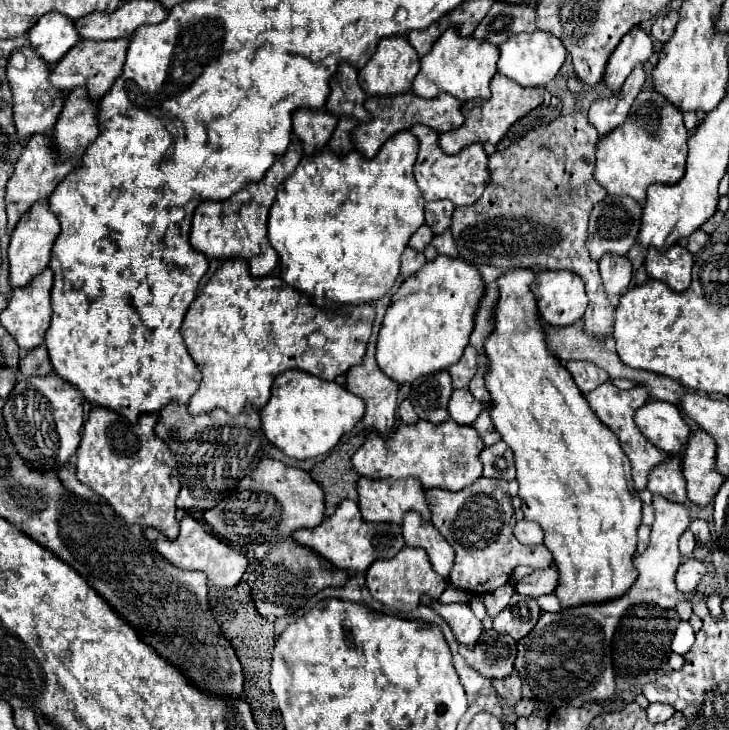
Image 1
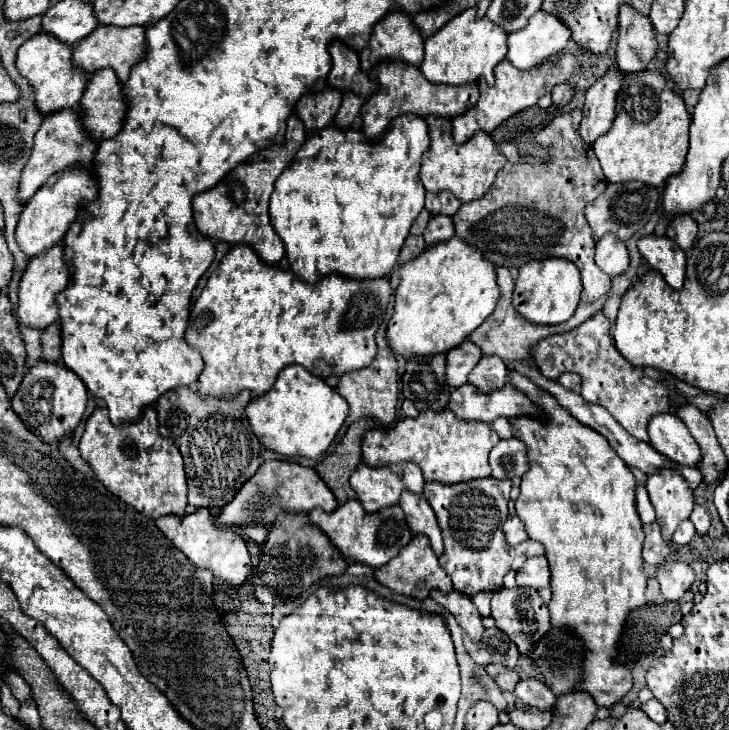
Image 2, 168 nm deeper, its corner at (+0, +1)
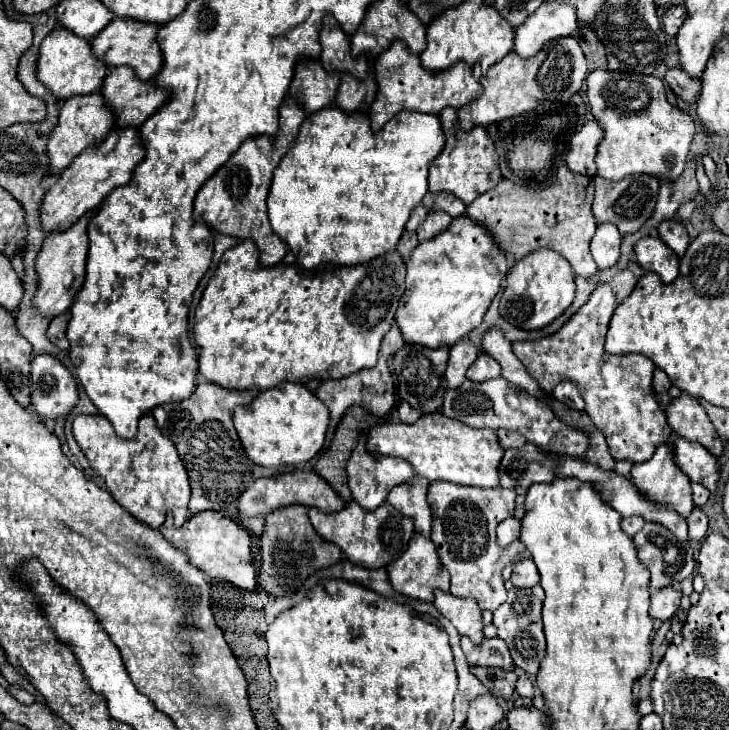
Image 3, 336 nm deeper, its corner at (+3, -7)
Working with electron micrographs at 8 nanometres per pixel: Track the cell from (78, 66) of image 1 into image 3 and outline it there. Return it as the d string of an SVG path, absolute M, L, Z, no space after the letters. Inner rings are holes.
M115 18L91 40L91 50L99 60L105 58L107 66L129 66L139 80L151 80L151 76L159 72L163 62L159 44L155 40L157 28L157 24L133 24L133 20Z

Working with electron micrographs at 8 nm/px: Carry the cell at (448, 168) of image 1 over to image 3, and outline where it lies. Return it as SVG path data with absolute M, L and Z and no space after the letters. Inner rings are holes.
M445 108L445 112L439 114L439 122L445 132L445 146L439 156L429 164L429 192L449 192L465 204L471 204L477 196L495 188L497 182L503 178L499 170L497 150L489 140L485 128L477 126L469 132L461 132L455 108Z

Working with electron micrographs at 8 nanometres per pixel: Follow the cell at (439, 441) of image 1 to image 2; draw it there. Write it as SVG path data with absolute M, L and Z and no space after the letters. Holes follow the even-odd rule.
M446 408L440 412L420 412L418 418L402 418L392 428L368 430L362 442L362 458L370 466L414 462L422 468L424 480L456 484L490 476L492 468L488 464L488 452L498 440L500 438L490 424L460 420Z

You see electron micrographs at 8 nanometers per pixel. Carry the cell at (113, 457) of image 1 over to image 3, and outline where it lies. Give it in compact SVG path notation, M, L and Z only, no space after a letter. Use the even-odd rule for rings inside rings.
M101 414L95 416L77 416L73 420L73 436L79 444L79 448L83 450L83 454L89 460L89 466L93 468L93 472L103 478L107 490L113 494L113 498L117 500L119 506L123 506L135 520L145 522L151 528L159 528L167 516L167 512L173 512L175 516L175 524L181 526L187 520L187 502L189 502L189 480L187 480L187 472L181 464L181 458L177 456L177 450L173 448L173 442L165 436L161 436L161 432L157 432L155 420L151 414L143 416L143 428L139 428L137 436L133 440L123 440L117 438L117 434L113 432L113 426L109 424L109 420Z

